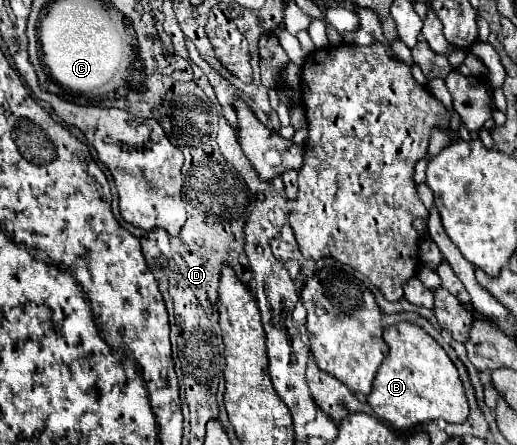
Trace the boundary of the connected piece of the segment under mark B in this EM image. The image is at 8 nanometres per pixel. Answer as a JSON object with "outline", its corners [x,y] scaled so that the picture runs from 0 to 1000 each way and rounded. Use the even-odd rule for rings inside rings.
{"outline":[[[766,726],[743,739],[743,766],[754,789],[739,811],[712,910],[731,937],[766,964],[789,964],[805,951],[859,942],[863,951],[897,951],[905,937],[905,901],[886,834],[863,789],[809,730]]]}

